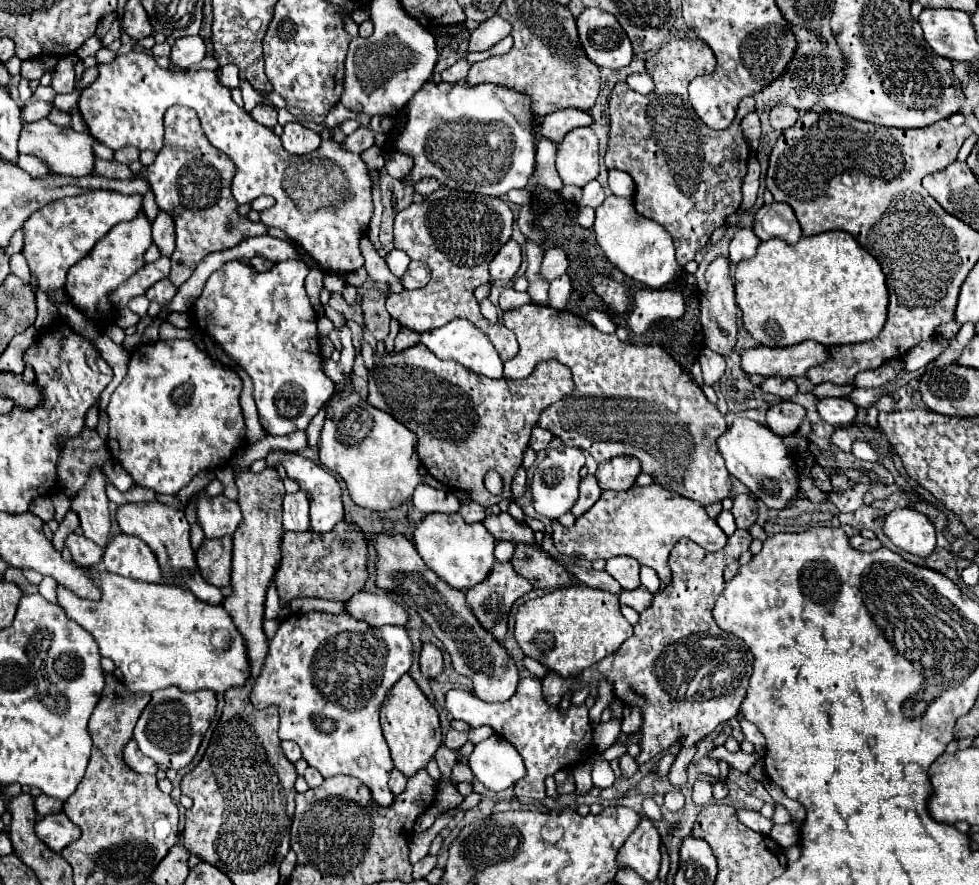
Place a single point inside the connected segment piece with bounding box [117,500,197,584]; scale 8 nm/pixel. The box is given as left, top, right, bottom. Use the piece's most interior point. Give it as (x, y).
(164, 528)

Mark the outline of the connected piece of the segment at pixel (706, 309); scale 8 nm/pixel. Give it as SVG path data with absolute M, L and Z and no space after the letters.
M721 254L709 264L709 268L705 272L707 290L703 292L703 298L701 298L701 326L703 326L703 334L705 334L705 346L717 354L729 352L737 338L737 320L735 320L737 304L735 304L733 282L729 276L729 270L731 270L729 266L731 266L729 258L725 258Z

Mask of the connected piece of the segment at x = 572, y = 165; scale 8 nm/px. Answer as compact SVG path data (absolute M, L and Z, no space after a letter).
M591 128L571 130L557 150L557 172L565 184L585 186L599 176L599 140Z

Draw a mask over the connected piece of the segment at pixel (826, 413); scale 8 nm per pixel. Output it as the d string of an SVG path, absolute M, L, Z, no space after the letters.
M821 398L817 402L819 416L833 426L849 426L857 416L857 408L847 398Z

